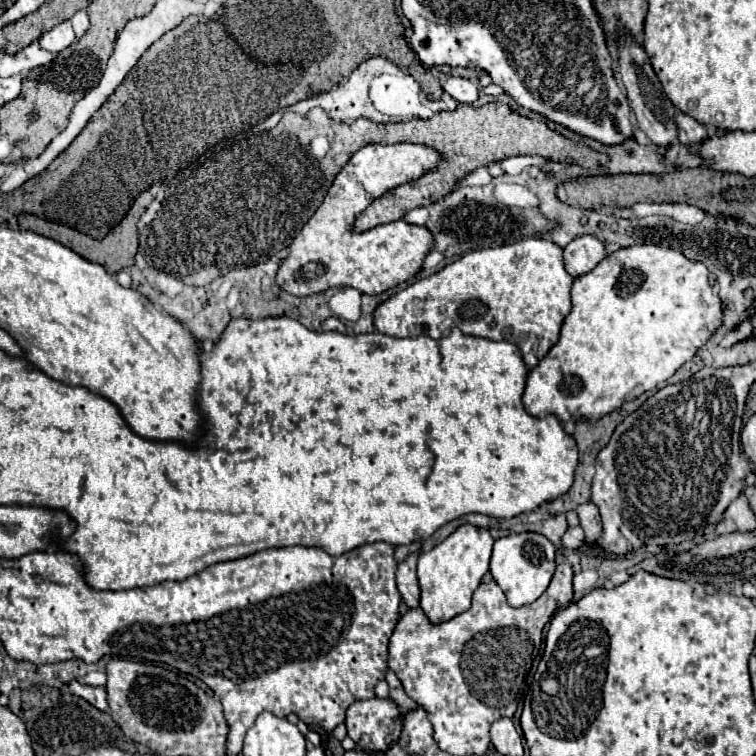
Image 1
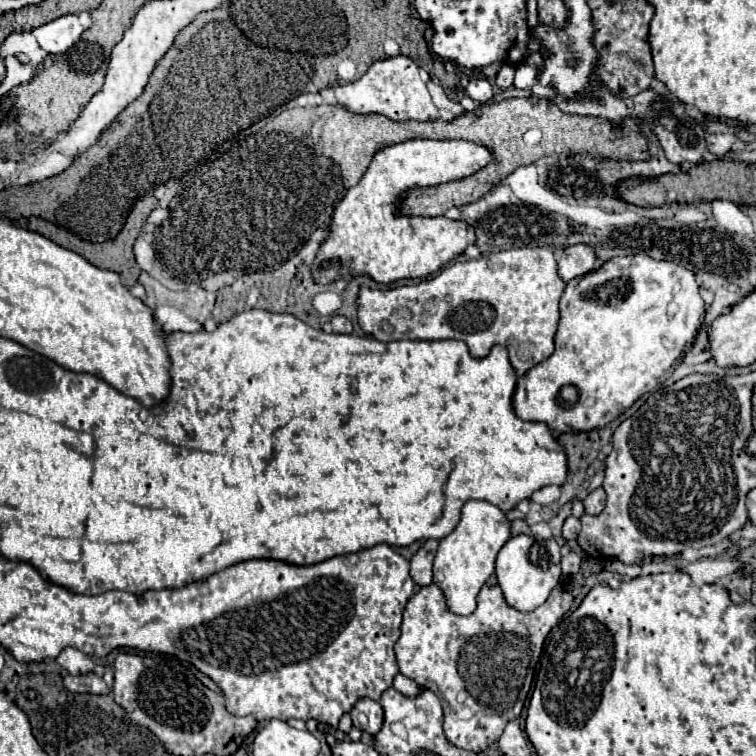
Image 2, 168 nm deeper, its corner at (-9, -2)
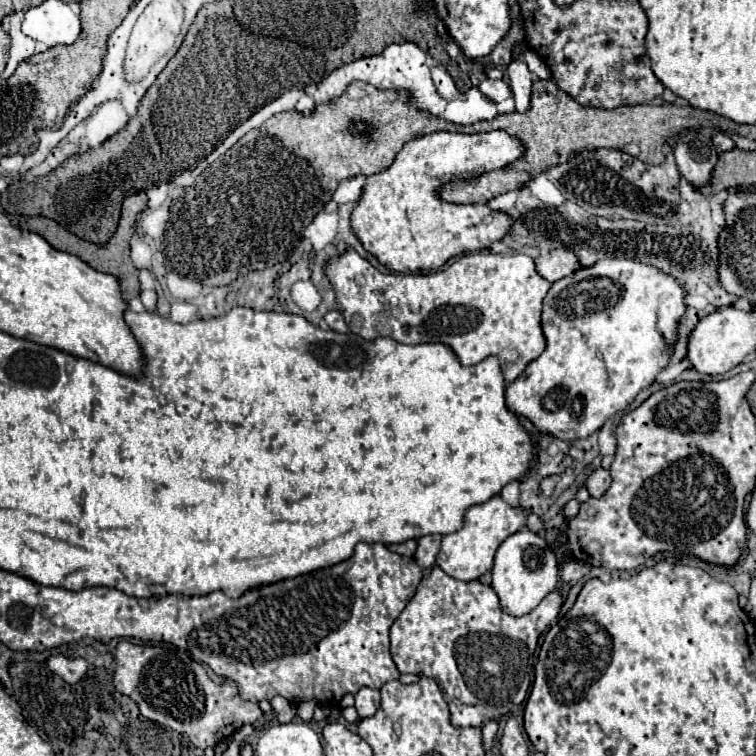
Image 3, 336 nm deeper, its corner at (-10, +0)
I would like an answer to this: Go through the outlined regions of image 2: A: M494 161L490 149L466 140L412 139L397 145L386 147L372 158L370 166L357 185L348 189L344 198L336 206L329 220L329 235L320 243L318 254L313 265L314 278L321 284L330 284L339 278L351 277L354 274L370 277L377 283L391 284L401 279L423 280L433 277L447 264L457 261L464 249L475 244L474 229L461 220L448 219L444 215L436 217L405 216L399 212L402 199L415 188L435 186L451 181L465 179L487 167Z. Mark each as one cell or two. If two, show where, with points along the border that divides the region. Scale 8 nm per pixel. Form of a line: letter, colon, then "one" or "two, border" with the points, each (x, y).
A: one

